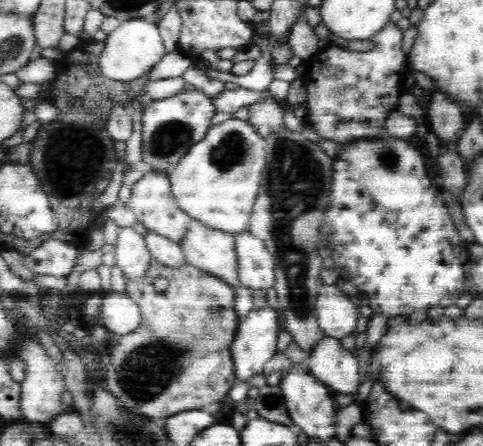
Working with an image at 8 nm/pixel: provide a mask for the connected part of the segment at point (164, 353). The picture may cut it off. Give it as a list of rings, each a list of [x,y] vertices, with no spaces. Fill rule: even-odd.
[[[153,259],[142,278],[138,281],[126,278],[125,286],[125,293],[141,309],[141,326],[136,331],[112,339],[115,344],[112,343],[105,354],[105,358],[109,358],[111,370],[103,377],[103,383],[125,408],[149,418],[163,418],[183,410],[209,410],[219,406],[236,381],[231,352],[240,319],[233,309],[236,290],[221,277],[188,263],[185,266],[169,267]],[[157,278],[167,280],[166,291],[155,290],[153,280]]]

